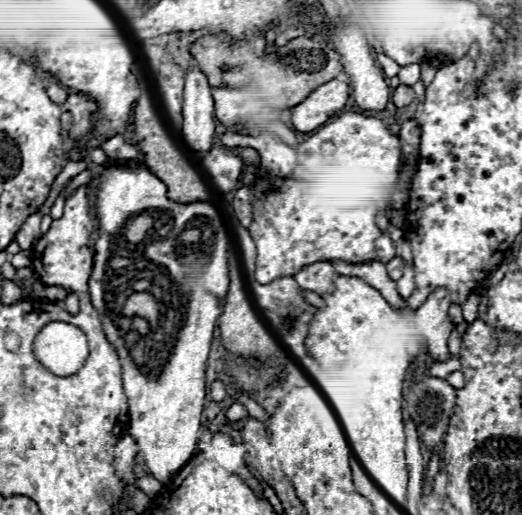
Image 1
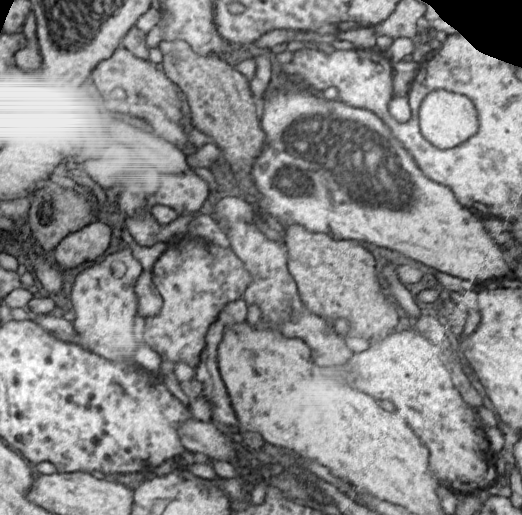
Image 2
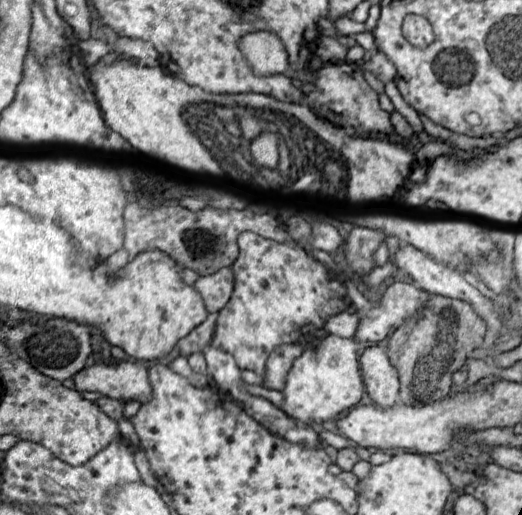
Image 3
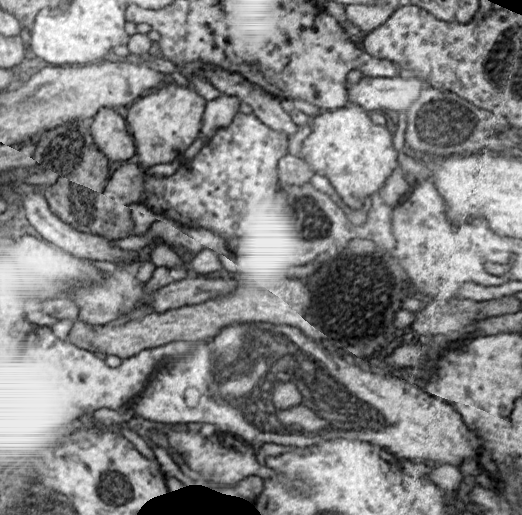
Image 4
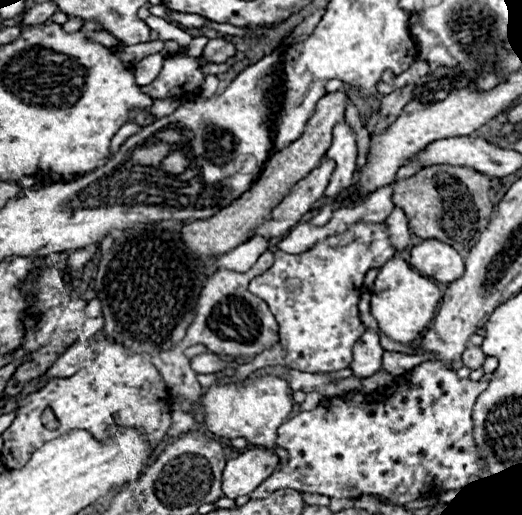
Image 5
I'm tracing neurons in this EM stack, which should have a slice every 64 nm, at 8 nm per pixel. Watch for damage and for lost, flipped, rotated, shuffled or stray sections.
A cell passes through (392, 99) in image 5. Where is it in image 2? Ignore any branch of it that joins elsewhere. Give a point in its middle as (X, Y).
(134, 42)

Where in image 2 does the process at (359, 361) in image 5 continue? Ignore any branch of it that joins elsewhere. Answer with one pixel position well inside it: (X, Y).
(150, 304)

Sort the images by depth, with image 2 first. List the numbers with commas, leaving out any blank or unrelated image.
2, 1, 3, 4, 5

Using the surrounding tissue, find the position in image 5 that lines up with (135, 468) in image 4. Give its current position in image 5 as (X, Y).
(246, 12)

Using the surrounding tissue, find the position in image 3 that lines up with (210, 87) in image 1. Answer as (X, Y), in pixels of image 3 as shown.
(441, 294)

